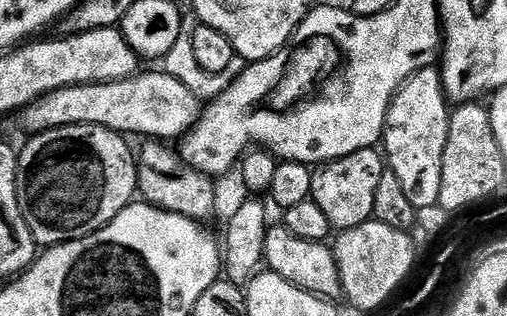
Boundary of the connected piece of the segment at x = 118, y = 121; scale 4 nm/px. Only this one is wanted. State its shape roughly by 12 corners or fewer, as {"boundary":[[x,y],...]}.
{"boundary":[[168,73],[80,83],[36,99],[31,135],[103,126],[174,140],[203,117]]}

